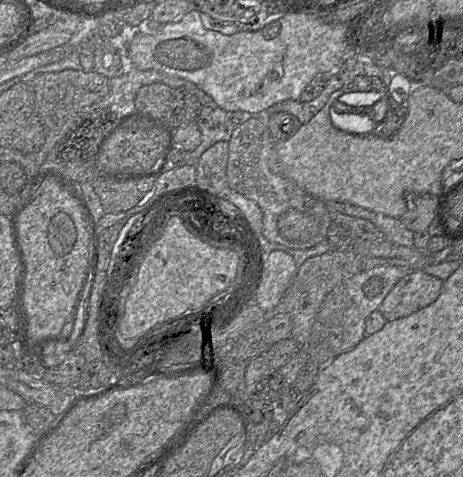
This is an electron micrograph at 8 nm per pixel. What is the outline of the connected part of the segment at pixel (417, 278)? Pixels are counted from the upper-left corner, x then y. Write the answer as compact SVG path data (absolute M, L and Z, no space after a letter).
M422 269L414 270L394 285L378 310L387 321L408 316L433 303L443 282Z

